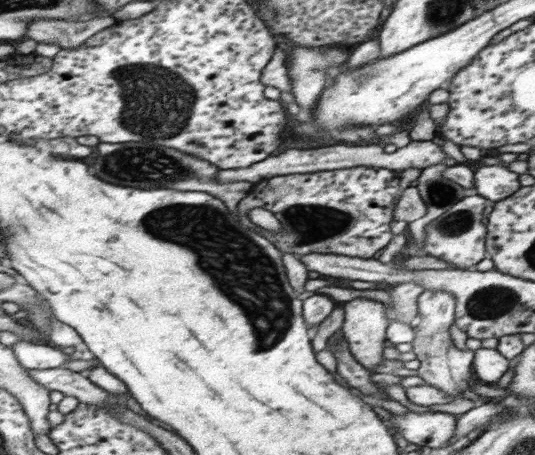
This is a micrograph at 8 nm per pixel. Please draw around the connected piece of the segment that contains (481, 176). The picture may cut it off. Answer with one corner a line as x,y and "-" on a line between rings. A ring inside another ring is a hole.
485,165
473,173
474,188
480,197
485,197
489,202
497,202
511,195
519,189
517,173
511,173
507,167
501,165

